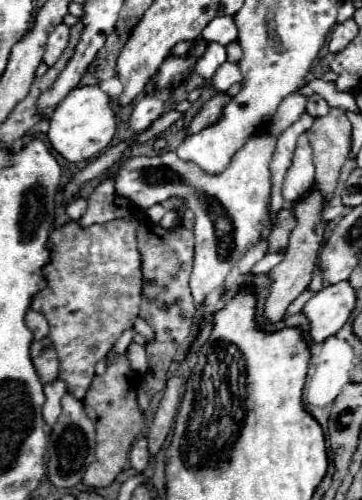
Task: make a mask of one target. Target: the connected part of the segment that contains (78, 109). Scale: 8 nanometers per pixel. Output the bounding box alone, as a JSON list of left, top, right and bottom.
[47,85,117,163]

